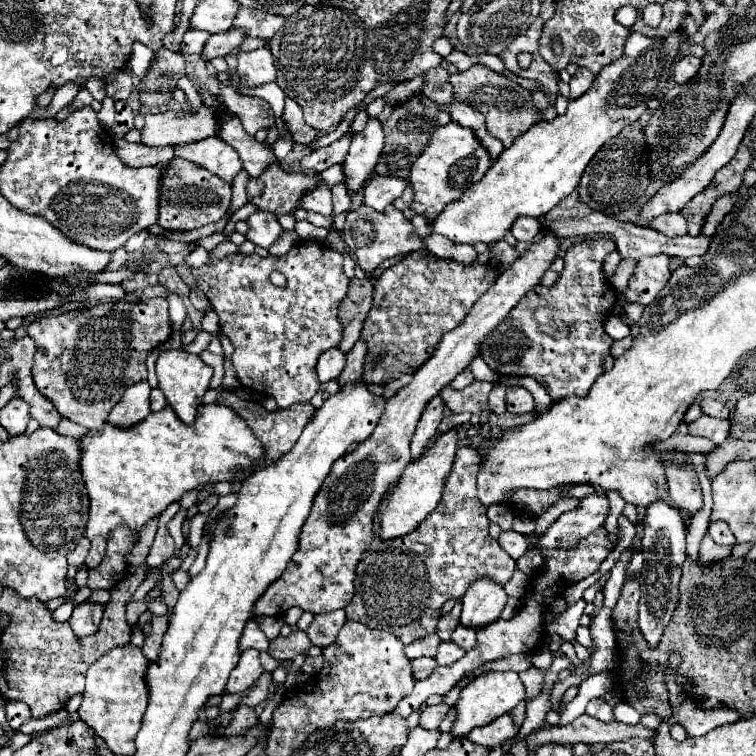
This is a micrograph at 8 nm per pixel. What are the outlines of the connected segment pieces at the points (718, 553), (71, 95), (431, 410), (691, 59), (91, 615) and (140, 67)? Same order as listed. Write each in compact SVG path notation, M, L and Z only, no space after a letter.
M707 534L701 540L701 564L703 566L711 566L717 564L719 560L727 558L731 554L733 548L725 548L725 546L717 546Z
M65 84L59 88L47 108L47 116L49 118L55 117L63 107L73 101L79 90L79 86L75 84Z
M435 396L427 404L427 408L425 408L425 412L423 412L419 424L417 424L417 430L415 430L415 436L413 436L413 442L411 442L413 458L419 458L423 448L425 448L425 444L433 438L437 426L443 420L443 412L445 412L445 402L439 396Z
M685 56L683 60L679 60L677 64L675 64L675 72L673 72L673 78L675 78L675 82L677 84L685 84L685 82L689 82L695 74L697 74L697 70L701 68L701 58L697 58L697 56Z
M89 600L77 604L75 610L73 610L73 614L71 614L71 620L69 620L73 632L75 632L79 638L95 634L97 628L99 628L99 622L101 622L103 610L105 610L103 604L89 602Z
M135 42L132 46L133 54L131 54L131 60L129 60L129 68L131 72L143 82L147 78L147 72L151 68L151 64L155 62L155 52L139 42Z

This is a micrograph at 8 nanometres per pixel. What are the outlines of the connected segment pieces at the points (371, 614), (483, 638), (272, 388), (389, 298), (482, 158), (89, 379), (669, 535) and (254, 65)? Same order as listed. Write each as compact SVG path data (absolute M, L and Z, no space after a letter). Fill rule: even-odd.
M459 448L441 502L421 526L411 534L383 542L379 550L361 558L355 570L355 596L345 606L347 620L389 630L403 644L411 644L435 632L441 606L451 598L461 600L473 580L487 576L497 584L509 582L515 560L489 536L487 508L477 498L475 488L479 466L481 456L475 448Z
M605 526L597 528L593 534L589 534L587 538L583 538L577 548L569 548L569 550L541 550L543 556L543 564L539 568L539 572L535 572L535 576L531 578L531 584L521 600L521 606L517 610L517 614L509 620L499 618L497 622L491 622L489 626L481 626L481 630L477 630L477 646L473 650L469 650L461 660L457 660L453 666L437 666L437 670L431 672L431 676L427 676L425 680L415 682L415 688L411 694L407 694L399 706L395 708L393 714L407 718L413 710L419 708L421 702L425 702L425 698L429 698L431 694L447 694L461 678L465 678L467 674L471 674L473 670L477 670L479 666L493 662L493 660L501 660L505 656L511 654L529 654L533 650L537 650L545 638L545 630L543 630L543 612L559 598L563 596L565 588L571 584L577 584L579 580L591 576L593 572L599 570L601 562L609 556L609 552L615 548L619 540L619 530L615 534L609 534L605 530Z
M303 240L297 242L283 256L269 254L267 258L261 258L257 254L247 256L235 252L221 260L211 260L199 268L177 264L175 270L189 288L197 288L209 298L213 310L219 316L221 332L225 332L235 346L231 360L237 370L237 378L245 388L273 396L279 408L289 408L295 402L309 402L315 396L315 392L321 388L315 370L317 358L321 356L321 352L341 344L341 334L343 334L341 322L337 318L337 306L341 304L341 298L345 298L347 294L349 278L343 272L341 252L317 240L311 242ZM273 270L281 272L287 278L285 286L271 284L269 274Z
M425 248L407 254L403 262L385 270L375 280L373 308L361 334L369 346L363 372L365 382L385 386L401 374L417 372L431 358L441 336L463 322L469 308L497 279L496 270L495 266L481 262L465 266L455 260L441 260ZM377 356L379 362L375 362Z
M457 122L439 126L433 132L423 154L411 166L409 182L415 192L411 208L415 210L415 214L421 214L421 216L433 220L435 216L439 216L443 212L443 208L449 202L455 202L457 198L461 198L461 194L465 194L463 190L467 190L473 182L481 180L483 174L489 170L489 166L491 166L491 160L489 160L485 148L475 138L473 130L463 128Z
M153 298L149 302L135 302L135 304L129 304L129 302L97 304L93 308L71 310L61 316L39 316L31 322L27 332L37 344L35 362L31 368L37 390L57 406L63 418L75 424L81 424L91 432L97 432L103 428L107 414L121 400L123 392L129 386L141 380L147 380L145 358L149 350L161 346L171 338L173 328L169 322L167 300Z
M657 500L647 508L645 516L645 538L643 538L643 556L645 566L639 578L641 602L639 602L639 630L649 646L661 642L665 626L671 622L671 616L679 604L679 580L681 566L685 562L685 522L679 510L673 510L665 502Z
M257 48L253 52L239 54L237 62L239 62L237 74L239 74L241 86L255 88L255 86L263 86L267 82L275 82L273 56L267 48Z

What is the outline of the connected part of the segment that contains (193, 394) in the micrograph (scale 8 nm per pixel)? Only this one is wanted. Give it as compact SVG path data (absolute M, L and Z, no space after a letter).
M161 350L157 358L157 380L159 388L167 398L167 404L175 410L181 422L193 424L197 416L197 408L203 404L203 394L209 390L213 370L203 364L203 360L195 354L187 354L183 350Z

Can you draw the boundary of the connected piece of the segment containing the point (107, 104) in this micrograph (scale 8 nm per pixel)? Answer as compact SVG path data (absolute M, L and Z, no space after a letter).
M109 96L103 100L103 108L101 108L101 112L99 112L97 116L99 116L99 122L101 122L101 126L105 126L105 128L111 128L111 124L113 124L113 118L115 118L115 102L113 102Z

